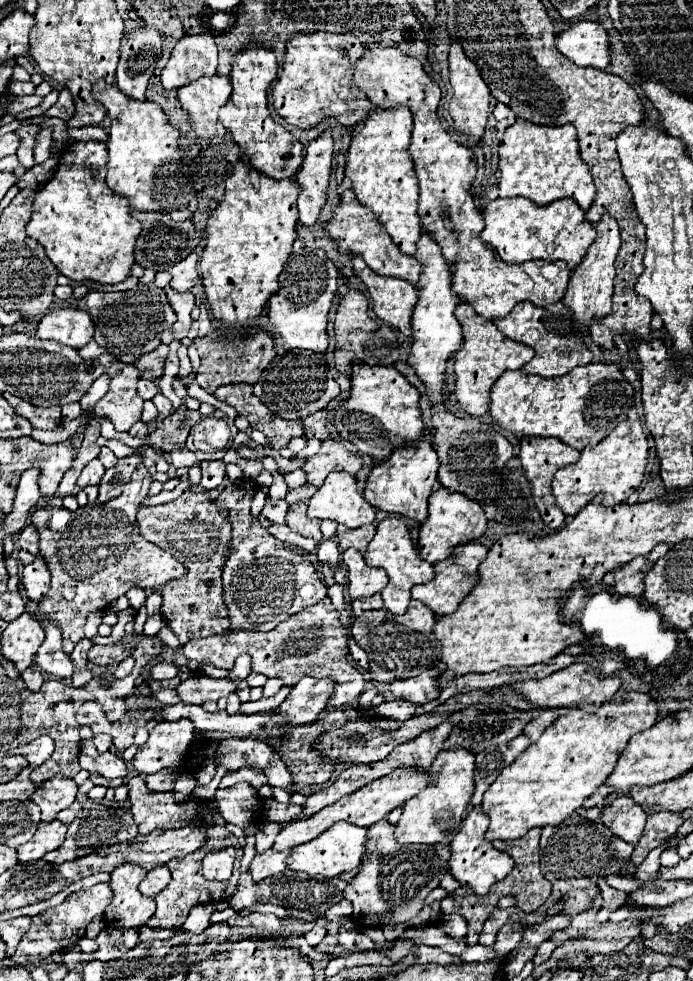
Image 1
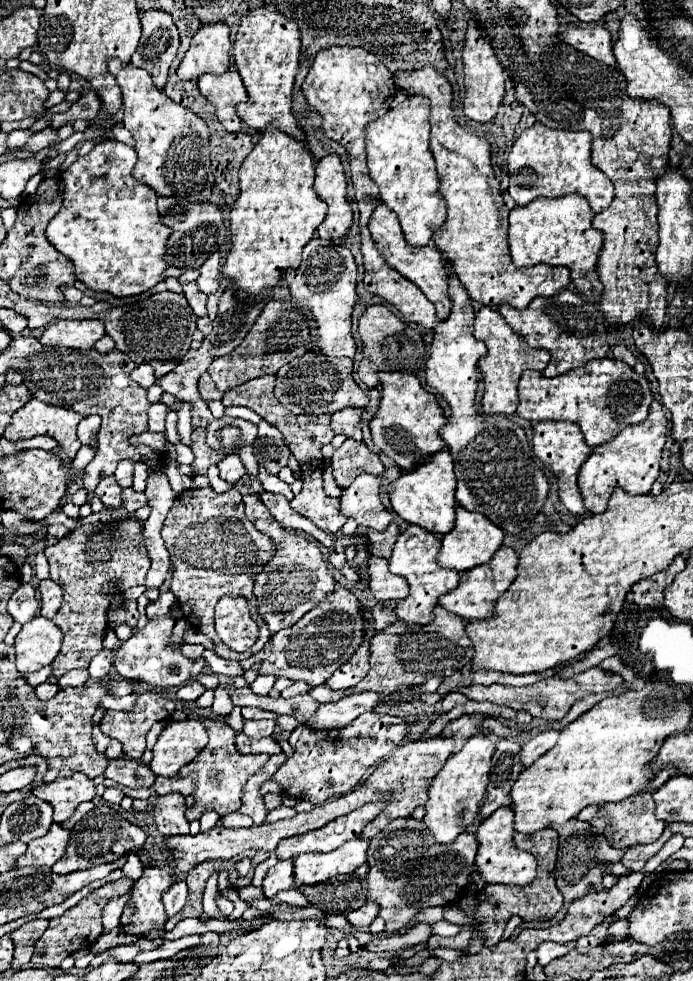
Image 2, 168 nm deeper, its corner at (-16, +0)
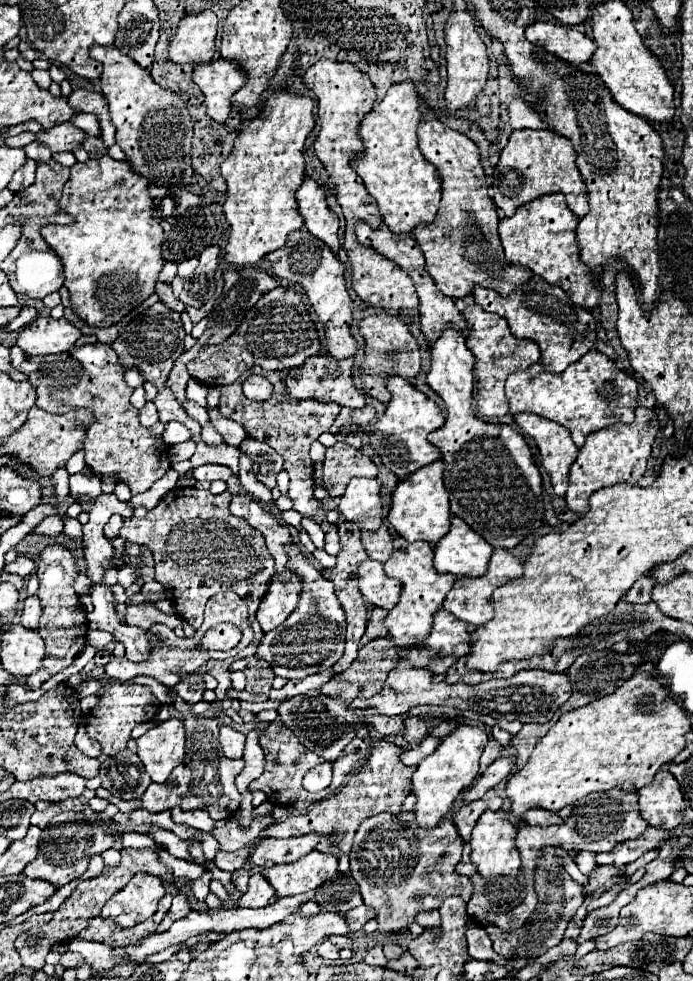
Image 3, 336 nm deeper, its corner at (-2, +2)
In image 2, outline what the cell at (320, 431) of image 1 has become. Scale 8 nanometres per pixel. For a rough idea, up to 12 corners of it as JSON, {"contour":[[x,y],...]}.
{"contour":[[362,408],[332,414],[332,430],[362,440]]}

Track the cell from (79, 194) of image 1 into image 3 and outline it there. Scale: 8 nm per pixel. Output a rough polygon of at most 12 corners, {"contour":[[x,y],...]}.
{"contour":[[76,162],[40,234],[74,312],[110,326],[154,292],[146,178]]}

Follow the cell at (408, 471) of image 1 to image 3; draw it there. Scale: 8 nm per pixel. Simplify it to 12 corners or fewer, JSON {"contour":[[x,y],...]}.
{"contour":[[444,462],[396,484],[388,522],[408,542],[450,530]]}

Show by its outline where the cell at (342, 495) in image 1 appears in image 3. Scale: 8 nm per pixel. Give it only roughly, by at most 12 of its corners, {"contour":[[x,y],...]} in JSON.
{"contour":[[352,478],[338,512],[364,530],[382,524],[380,482]]}

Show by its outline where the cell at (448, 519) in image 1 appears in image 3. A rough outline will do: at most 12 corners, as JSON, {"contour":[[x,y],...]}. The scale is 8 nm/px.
{"contour":[[458,516],[434,544],[434,568],[482,576],[492,546]]}

